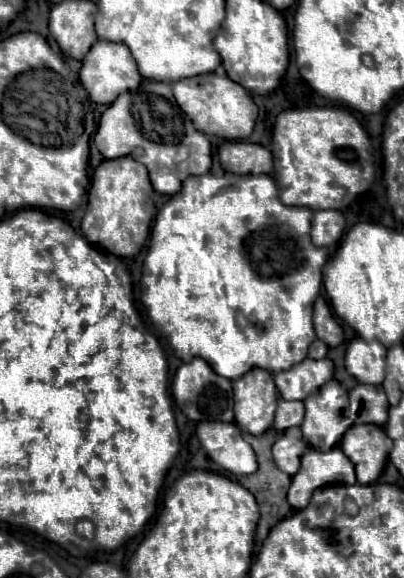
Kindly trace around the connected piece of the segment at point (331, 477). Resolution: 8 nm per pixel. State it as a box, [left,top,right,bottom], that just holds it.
[288,447,356,509]

